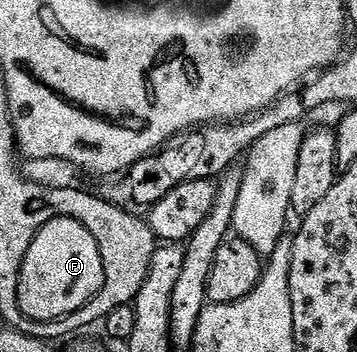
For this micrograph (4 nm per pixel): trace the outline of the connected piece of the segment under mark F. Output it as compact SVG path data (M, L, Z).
M69 216L58 217L38 231L24 255L19 272L19 309L32 321L56 321L81 309L102 288L104 278L104 259L90 230Z

